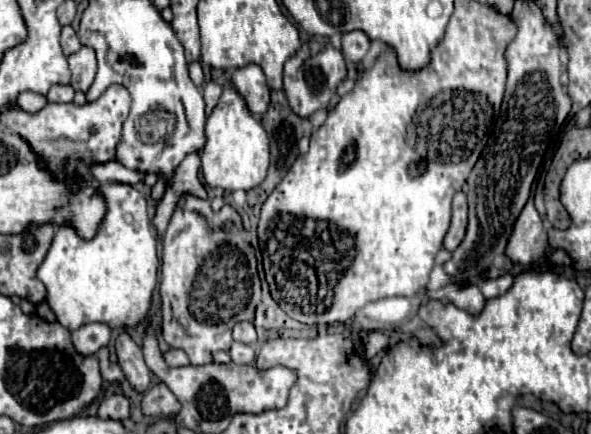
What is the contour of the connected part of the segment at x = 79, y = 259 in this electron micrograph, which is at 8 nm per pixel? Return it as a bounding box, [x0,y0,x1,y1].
[37,184,157,332]

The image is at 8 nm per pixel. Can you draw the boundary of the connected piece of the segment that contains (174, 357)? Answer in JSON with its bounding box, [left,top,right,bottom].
[165,350,189,366]

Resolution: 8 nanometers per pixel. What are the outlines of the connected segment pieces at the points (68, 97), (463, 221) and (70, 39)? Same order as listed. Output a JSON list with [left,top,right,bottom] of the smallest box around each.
[[47,84,75,102],[443,192,467,250],[61,26,81,56]]

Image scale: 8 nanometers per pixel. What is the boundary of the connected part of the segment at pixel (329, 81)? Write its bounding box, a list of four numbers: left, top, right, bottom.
[283,46,347,118]

